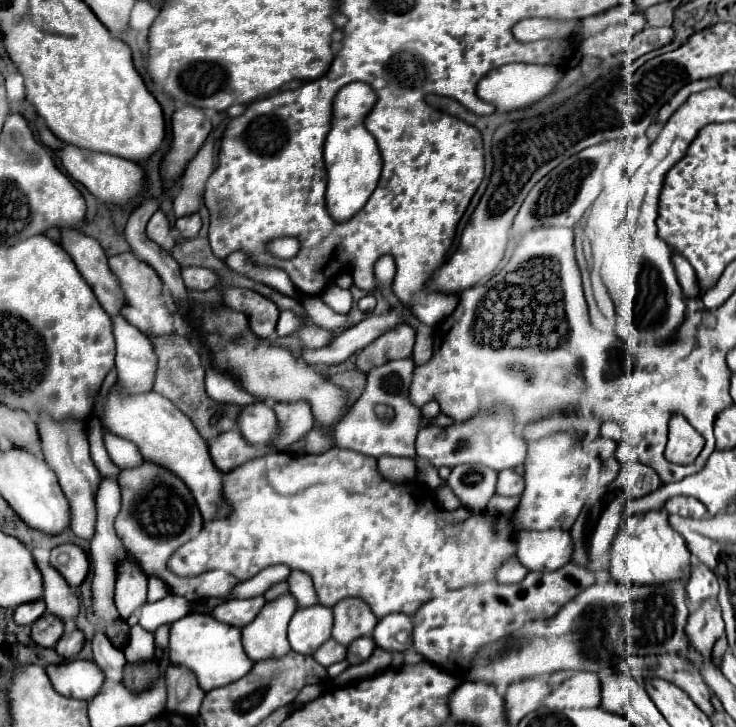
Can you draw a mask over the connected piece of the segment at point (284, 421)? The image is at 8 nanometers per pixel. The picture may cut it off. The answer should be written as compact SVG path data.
M306 400L274 402L272 408L274 408L274 412L278 416L278 424L280 424L280 436L272 444L278 452L284 452L290 444L294 444L314 426L314 416L312 416L310 404Z

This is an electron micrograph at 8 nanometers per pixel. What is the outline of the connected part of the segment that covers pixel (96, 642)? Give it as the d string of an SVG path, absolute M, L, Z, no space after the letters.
M98 630L94 634L92 652L94 652L94 662L100 666L100 670L104 672L104 676L110 678L110 680L120 682L122 680L122 668L126 664L126 658L124 658L124 654L120 650L116 650L110 644L108 636L102 630Z

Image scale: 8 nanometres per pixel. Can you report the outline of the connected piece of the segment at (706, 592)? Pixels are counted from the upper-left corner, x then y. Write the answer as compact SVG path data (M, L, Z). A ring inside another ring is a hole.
M704 564L694 566L690 580L686 584L686 592L688 592L690 602L694 602L694 604L698 604L706 598L714 598L718 594L718 580L714 578L714 572Z

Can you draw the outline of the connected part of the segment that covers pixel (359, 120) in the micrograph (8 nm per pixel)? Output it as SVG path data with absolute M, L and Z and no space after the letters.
M362 82L344 86L334 98L334 120L332 130L324 144L324 160L328 168L326 206L336 222L346 222L354 214L358 214L372 196L372 192L376 190L380 180L382 156L374 136L364 128L363 123L374 102L376 102L374 92L370 92L370 86Z

